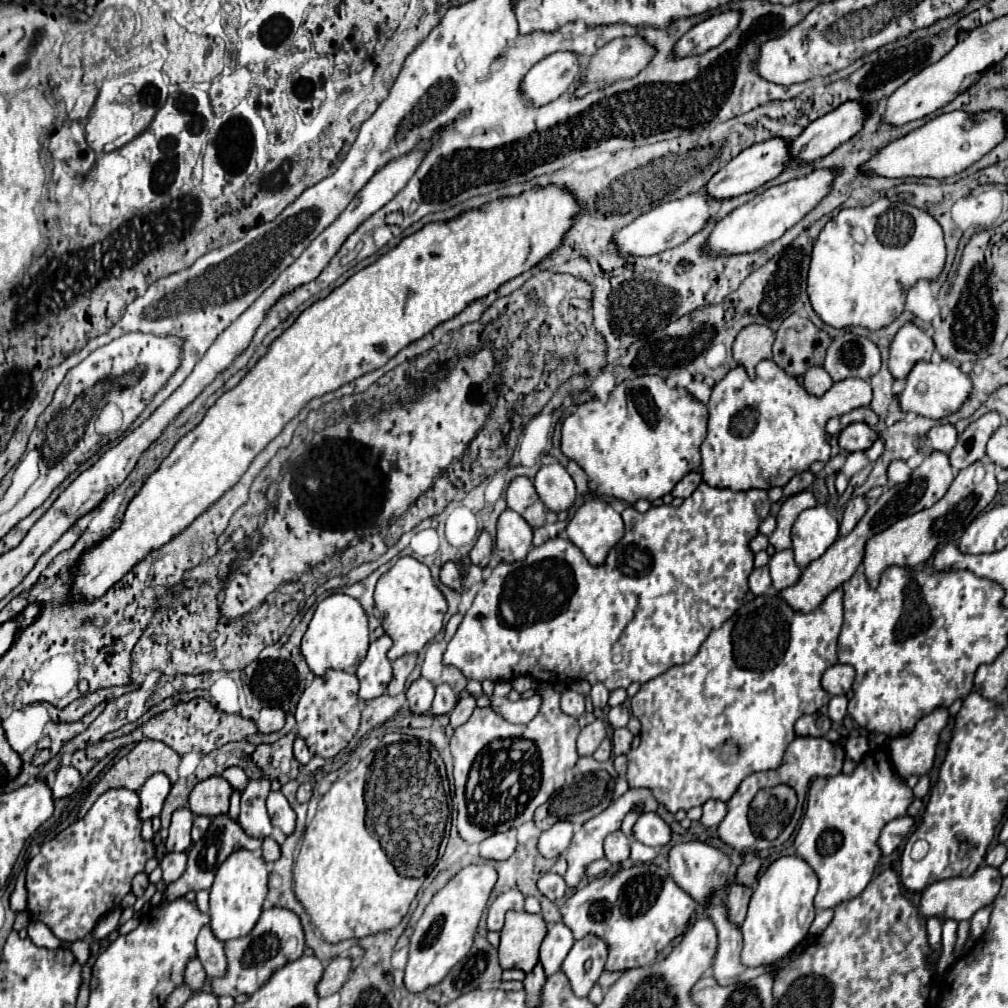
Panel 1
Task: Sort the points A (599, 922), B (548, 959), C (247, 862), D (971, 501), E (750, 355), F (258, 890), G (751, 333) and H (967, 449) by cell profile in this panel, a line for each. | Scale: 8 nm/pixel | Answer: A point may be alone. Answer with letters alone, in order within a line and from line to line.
A
B
C F
D
E G
H

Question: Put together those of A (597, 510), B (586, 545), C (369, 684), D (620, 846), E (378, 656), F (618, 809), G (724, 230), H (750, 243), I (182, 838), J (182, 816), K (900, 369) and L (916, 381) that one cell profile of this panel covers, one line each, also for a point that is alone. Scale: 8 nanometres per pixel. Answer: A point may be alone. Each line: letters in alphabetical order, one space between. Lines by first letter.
A B
C E
D
F
G H
I J
K
L

